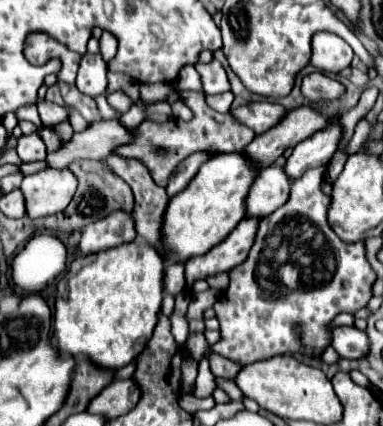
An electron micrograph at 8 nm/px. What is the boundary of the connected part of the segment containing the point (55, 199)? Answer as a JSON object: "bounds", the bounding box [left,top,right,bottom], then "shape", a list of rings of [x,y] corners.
{"bounds":[20,169,78,219],"shape":[[[44,169],[24,177],[20,191],[26,201],[26,215],[30,219],[38,219],[60,213],[72,201],[76,187],[78,181],[68,169]]]}

